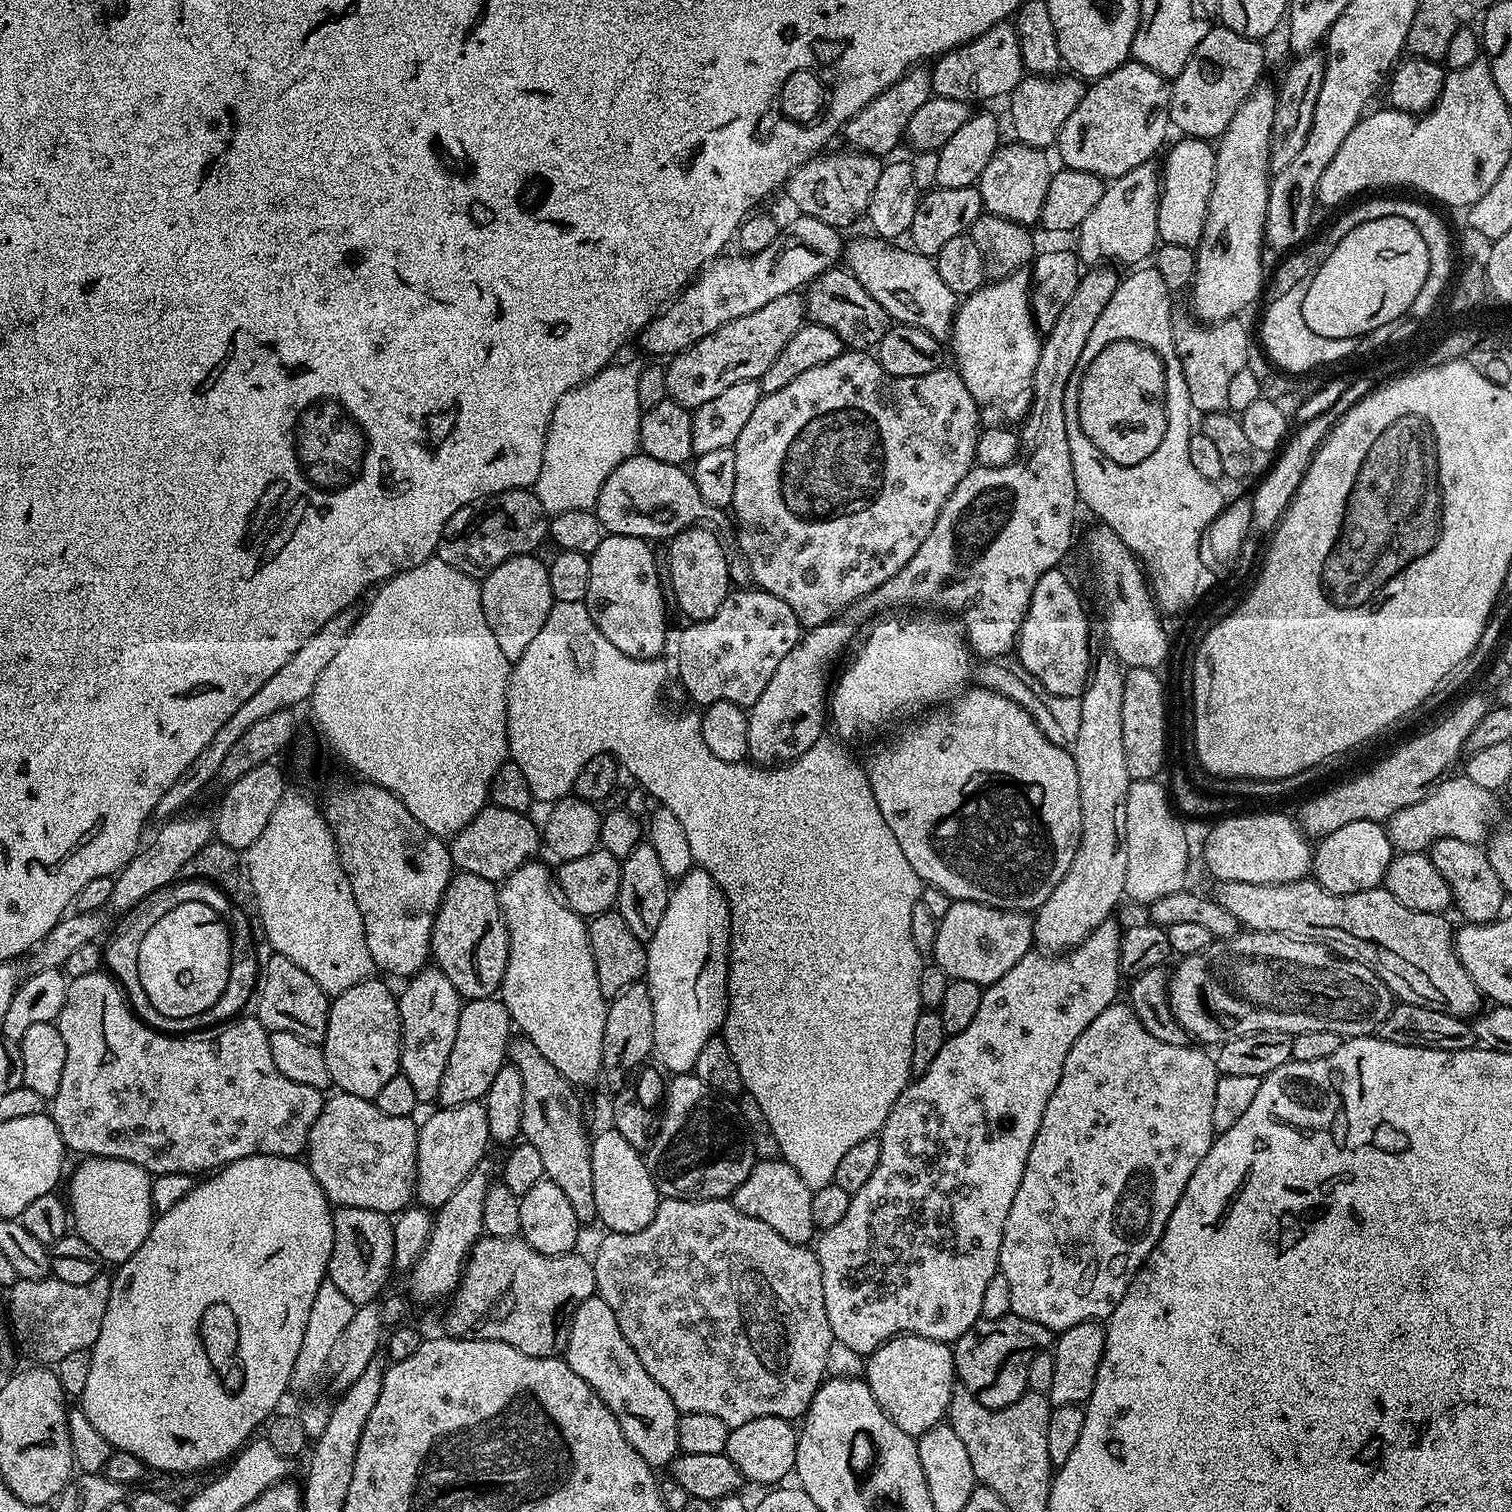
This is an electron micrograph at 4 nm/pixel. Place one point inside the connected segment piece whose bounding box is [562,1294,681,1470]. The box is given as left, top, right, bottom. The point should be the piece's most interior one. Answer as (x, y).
(597, 1351)

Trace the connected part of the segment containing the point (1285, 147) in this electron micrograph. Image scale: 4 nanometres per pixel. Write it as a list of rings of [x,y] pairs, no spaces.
[[[1313,50],[1303,53],[1296,58],[1296,61],[1294,60],[1287,65],[1287,68],[1289,67],[1288,74],[1285,76],[1284,82],[1279,84],[1276,94],[1274,126],[1268,151],[1268,167],[1273,173],[1281,172],[1302,151],[1302,146],[1306,146],[1310,125],[1314,123],[1314,106],[1318,102],[1318,93],[1322,91],[1323,55],[1319,51]]]

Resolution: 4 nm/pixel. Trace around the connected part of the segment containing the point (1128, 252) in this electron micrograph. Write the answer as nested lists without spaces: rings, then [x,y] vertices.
[[[1149,162],[1134,166],[1134,170],[1115,177],[1105,187],[1094,210],[1086,214],[1078,229],[1078,255],[1085,265],[1104,266],[1111,262],[1116,266],[1140,266],[1147,261],[1144,260],[1147,256],[1149,259],[1153,255],[1158,244],[1158,202],[1162,183],[1161,169],[1154,165]]]

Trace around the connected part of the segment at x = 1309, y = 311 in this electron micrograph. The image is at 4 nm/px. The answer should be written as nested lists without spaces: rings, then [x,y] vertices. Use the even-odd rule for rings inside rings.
[[[1376,220],[1376,224],[1364,224],[1364,228],[1356,228],[1356,232],[1352,232],[1352,236],[1346,236],[1348,240],[1341,237],[1338,246],[1334,246],[1334,250],[1326,258],[1328,268],[1320,268],[1308,280],[1308,289],[1306,290],[1306,298],[1302,298],[1302,318],[1306,318],[1306,326],[1310,326],[1310,330],[1314,330],[1314,334],[1318,334],[1322,338],[1346,338],[1353,341],[1356,336],[1364,334],[1364,330],[1373,328],[1376,324],[1382,324],[1385,320],[1392,319],[1396,313],[1404,311],[1407,308],[1408,301],[1412,300],[1416,295],[1417,288],[1426,288],[1428,282],[1428,264],[1432,261],[1431,254],[1426,248],[1426,243],[1422,240],[1422,236],[1416,234],[1416,229],[1404,220]]]

